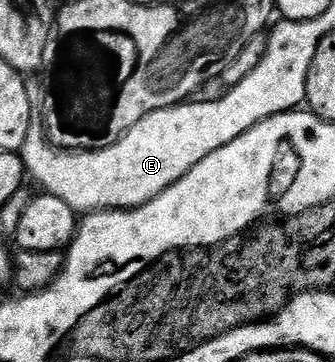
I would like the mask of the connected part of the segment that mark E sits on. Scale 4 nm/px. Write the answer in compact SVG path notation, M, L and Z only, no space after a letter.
M281 20L268 31L269 43L261 54L261 59L226 92L222 98L214 102L197 102L186 100L179 106L163 108L159 112L151 112L124 134L115 144L98 150L63 150L49 140L44 125L34 120L27 132L27 140L23 140L21 163L25 166L26 175L41 185L40 189L47 194L54 194L63 204L77 211L78 215L95 214L99 210L133 210L136 206L155 200L171 184L183 180L195 164L199 164L211 152L231 144L239 136L243 136L255 124L267 120L276 114L285 114L288 110L296 110L305 102L307 96L307 76L299 73L299 20Z

